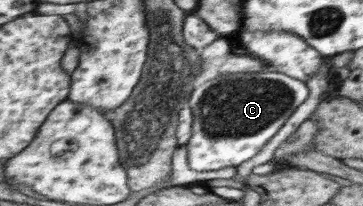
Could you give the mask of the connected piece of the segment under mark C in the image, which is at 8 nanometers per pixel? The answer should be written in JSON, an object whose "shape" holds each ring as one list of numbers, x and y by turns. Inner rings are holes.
{"shape":[[280,72,216,75,192,91,187,101,192,113,192,130,184,144,186,164,194,171,216,171,252,159,309,95,306,83]]}

